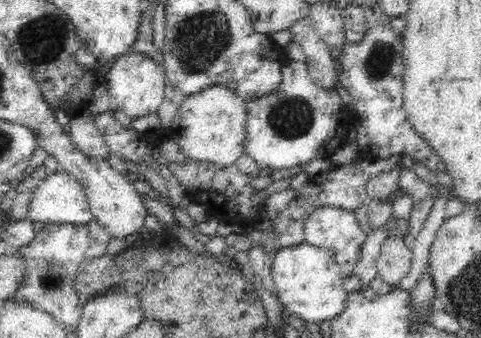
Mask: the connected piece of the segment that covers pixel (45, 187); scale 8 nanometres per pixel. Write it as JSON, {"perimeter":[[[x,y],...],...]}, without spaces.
{"perimeter":[[[57,170],[35,189],[28,206],[32,222],[84,225],[92,219],[86,192],[77,178]]]}

